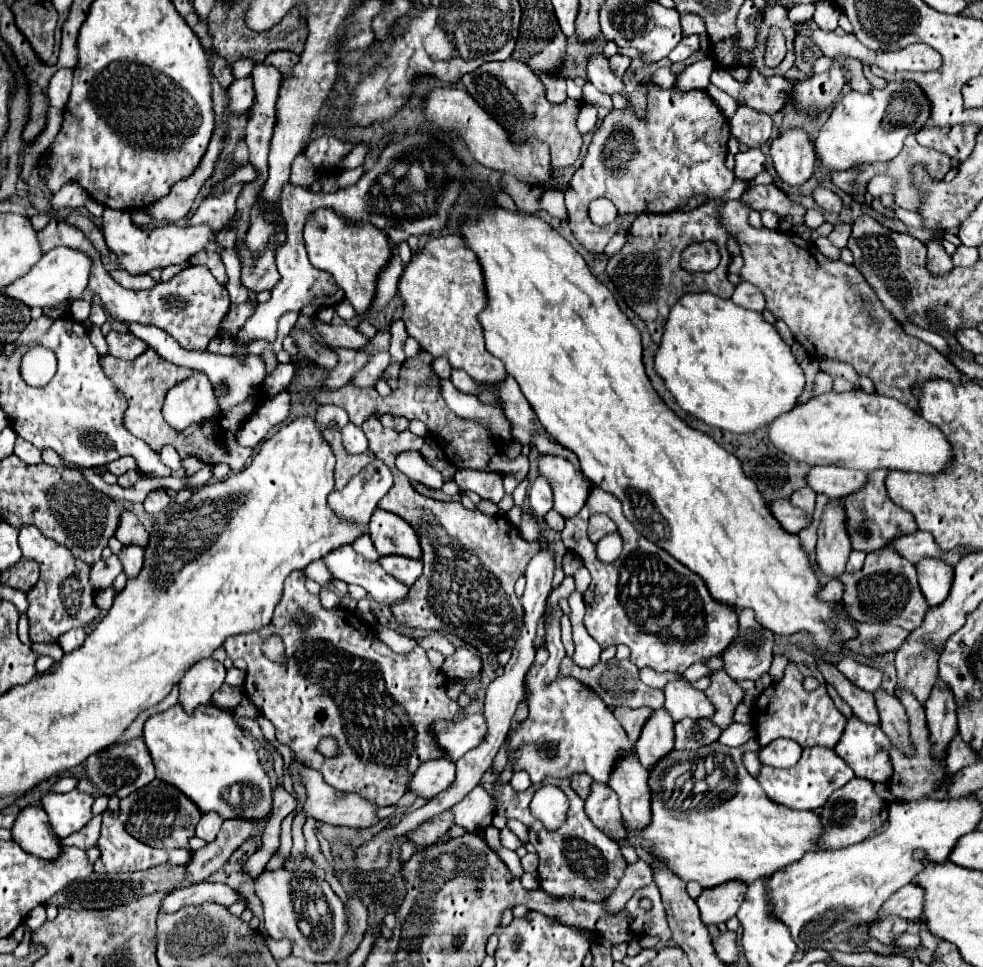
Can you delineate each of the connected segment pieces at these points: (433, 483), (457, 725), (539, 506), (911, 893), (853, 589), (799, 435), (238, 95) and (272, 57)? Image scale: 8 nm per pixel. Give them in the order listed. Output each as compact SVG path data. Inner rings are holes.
M404 451L396 459L396 467L410 479L420 481L432 489L442 487L442 475L436 473L436 469L426 461L426 457L420 451Z
M474 713L460 721L434 721L428 731L444 751L444 757L456 761L484 737L484 715Z
M538 477L530 491L528 491L528 507L532 511L532 515L542 517L544 513L548 513L552 509L552 489L548 485L548 481L544 481L544 477Z
M908 883L884 903L882 911L874 917L874 921L888 915L888 913L900 915L908 921L916 921L922 917L922 913L924 913L922 909L924 909L924 889L916 883Z
M892 545L868 553L864 567L856 573L844 573L840 581L846 587L842 603L852 619L860 623L894 625L906 631L914 631L922 625L928 605L916 581L916 565L904 559Z
M856 389L844 393L828 391L796 405L768 425L768 439L784 455L814 465L806 475L806 485L814 493L824 493L830 499L840 499L862 489L866 473L872 469L884 467L912 473L940 473L952 457L944 435L914 409L896 399Z
M246 77L246 79L234 81L234 83L226 89L226 97L228 97L228 103L226 103L228 113L232 113L232 115L246 113L246 111L252 107L252 101L254 101L252 79Z
M276 51L276 53L270 53L264 63L274 65L280 71L282 79L284 79L292 71L292 67L298 63L298 55L292 53L292 51Z

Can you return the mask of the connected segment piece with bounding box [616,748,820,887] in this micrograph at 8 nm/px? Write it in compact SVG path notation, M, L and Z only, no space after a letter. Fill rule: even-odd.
M731 748L731 756L736 767L736 778L738 781L738 793L730 799L720 801L718 805L710 809L700 809L700 811L682 811L682 809L670 809L664 799L660 799L662 791L662 779L668 771L668 765L682 761L682 751L672 751L668 757L660 759L658 765L654 765L652 777L650 777L650 791L652 791L652 821L648 827L640 831L628 831L626 823L624 831L626 837L624 841L616 841L620 847L634 847L634 849L644 849L646 853L652 853L660 861L666 863L668 869L672 869L684 883L688 881L698 881L702 887L716 887L724 881L730 879L740 879L746 881L748 885L758 879L758 877L770 877L776 869L782 869L802 857L804 851L816 851L816 841L820 837L820 821L816 811L792 811L784 805L776 805L770 801L756 778L752 777L742 763L742 751L738 748Z

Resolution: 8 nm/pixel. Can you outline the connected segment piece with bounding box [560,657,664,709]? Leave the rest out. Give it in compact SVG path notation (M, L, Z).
M564 657L562 661L562 667L560 667L560 673L564 675L572 675L576 677L578 681L582 681L584 685L596 689L596 693L600 693L600 697L604 699L606 705L610 707L652 707L652 709L658 709L664 705L664 693L662 689L652 689L648 685L644 685L638 677L638 669L636 665L632 665L628 659L626 661L618 661L618 659L612 659L612 661L600 661L596 663L594 667L590 669L584 669L584 667L578 667L572 657Z

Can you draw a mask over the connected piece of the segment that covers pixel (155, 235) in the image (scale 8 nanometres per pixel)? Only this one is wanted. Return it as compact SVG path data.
M104 209L102 213L102 235L110 251L118 257L120 267L132 275L148 273L158 267L166 267L172 263L184 263L192 255L204 251L218 235L210 225L194 225L194 227L178 227L178 225L160 225L154 229L142 229L130 221L128 211Z

